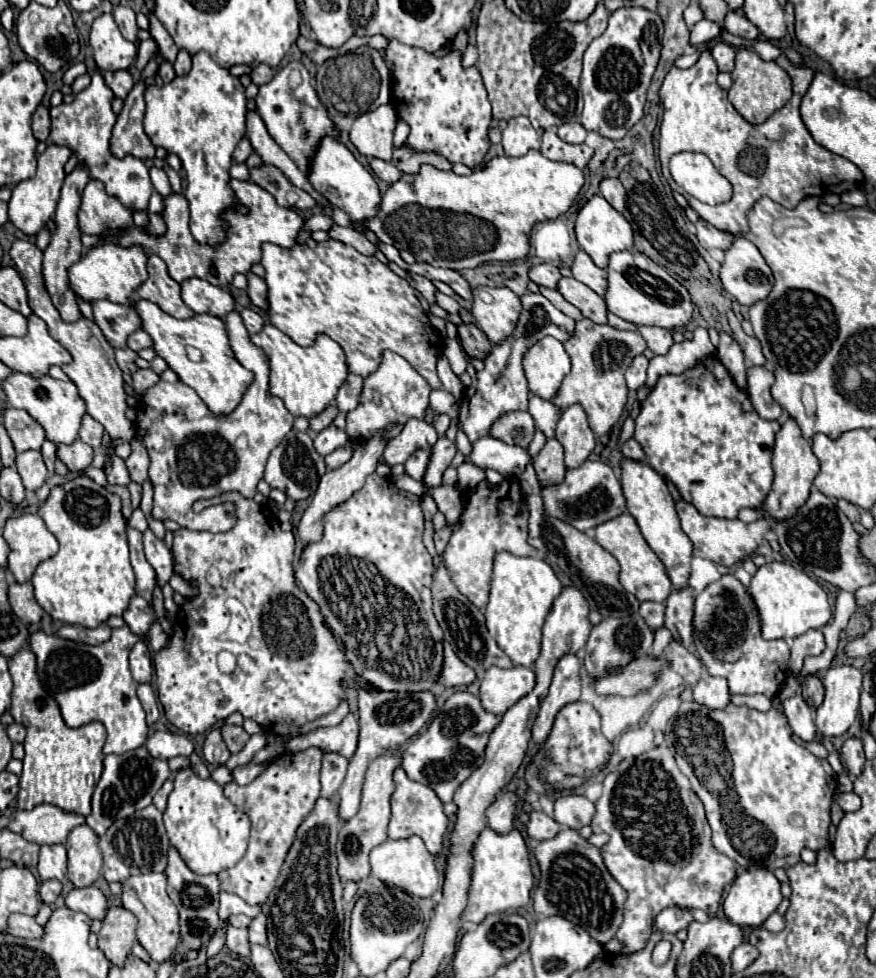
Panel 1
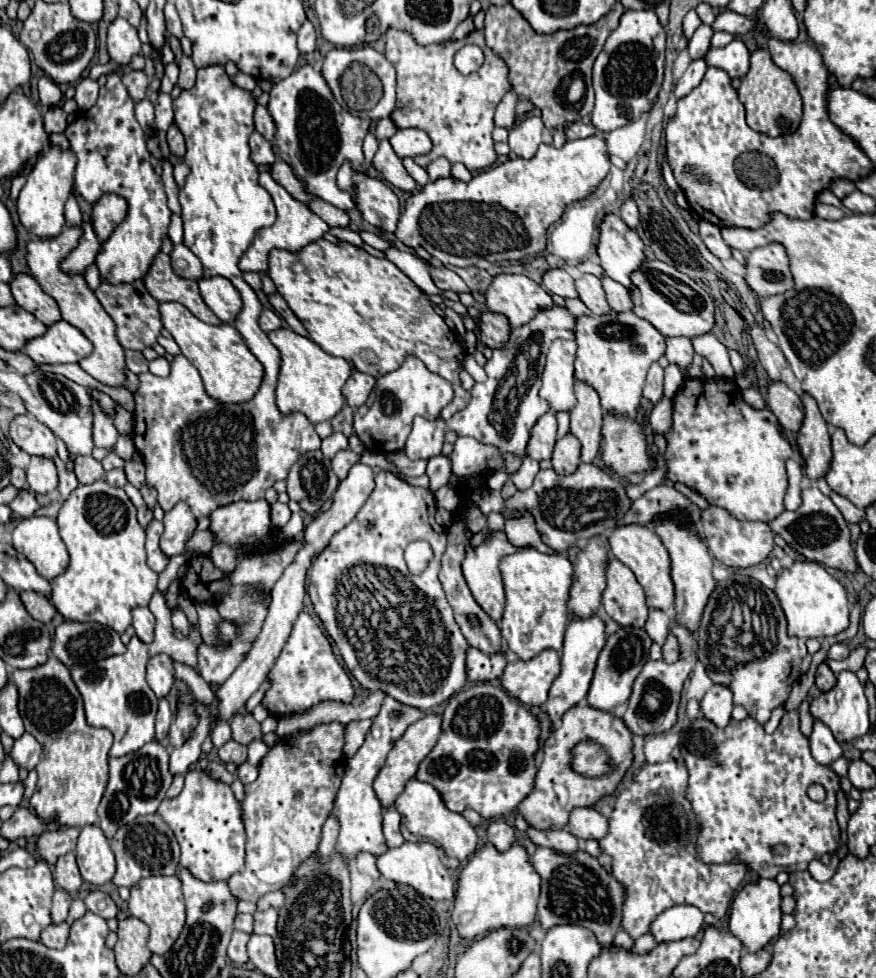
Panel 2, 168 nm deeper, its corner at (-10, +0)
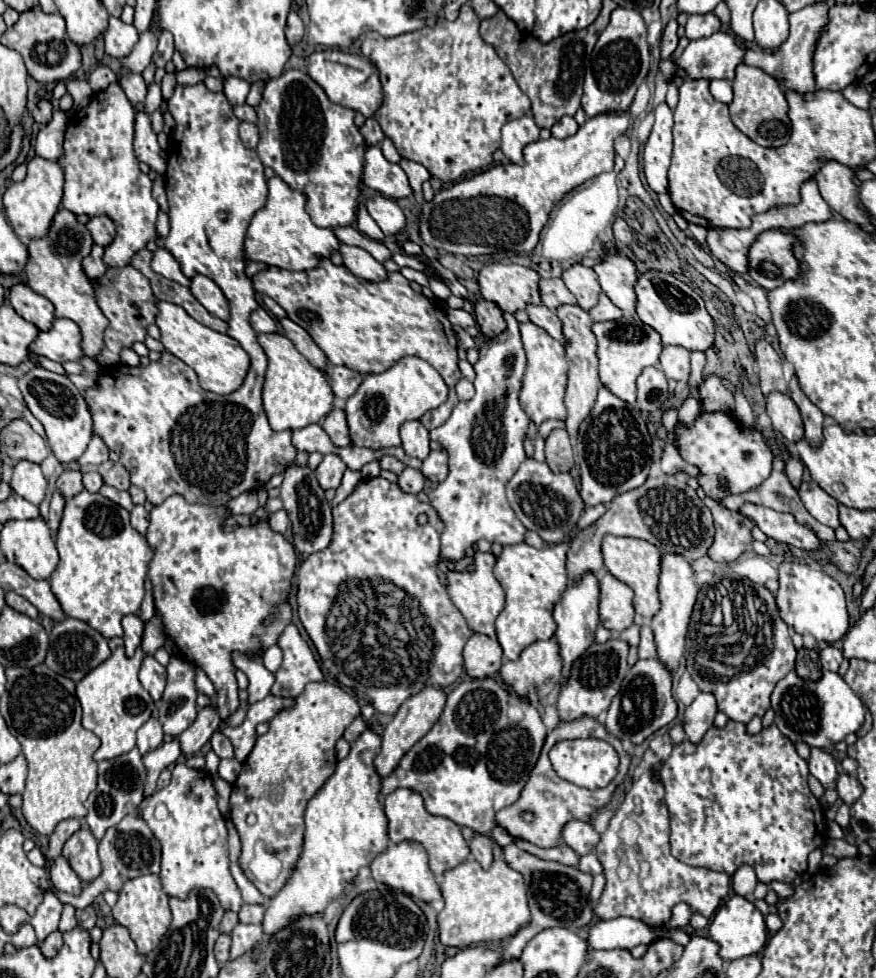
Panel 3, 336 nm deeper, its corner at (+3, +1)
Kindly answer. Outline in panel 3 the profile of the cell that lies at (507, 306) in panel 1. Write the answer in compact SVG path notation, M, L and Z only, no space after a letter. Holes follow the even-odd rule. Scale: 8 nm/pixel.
M489 264L479 272L479 286L483 298L495 302L503 312L525 310L527 304L539 304L541 276L521 264Z

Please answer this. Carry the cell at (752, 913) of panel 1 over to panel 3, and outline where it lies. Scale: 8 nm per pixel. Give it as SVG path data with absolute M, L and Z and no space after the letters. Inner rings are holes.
M733 896L713 916L713 920L709 924L709 938L719 944L719 956L727 962L733 962L737 958L759 954L763 950L763 946L767 942L767 926L765 926L763 914L747 898Z

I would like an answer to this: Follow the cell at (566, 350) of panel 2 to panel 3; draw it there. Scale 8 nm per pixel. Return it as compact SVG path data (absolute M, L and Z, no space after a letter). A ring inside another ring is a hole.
M531 322L519 324L519 330L523 338L523 348L527 354L527 368L523 376L521 394L519 394L521 408L537 426L549 418L565 420L567 410L565 410L563 398L565 398L565 386L567 386L567 358L563 354L563 344Z

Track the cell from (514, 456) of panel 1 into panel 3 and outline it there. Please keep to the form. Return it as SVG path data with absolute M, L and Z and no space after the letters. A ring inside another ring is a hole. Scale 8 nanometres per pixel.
M437 450L437 452L431 452L425 460L423 460L423 466L421 466L421 472L427 480L431 480L433 484L439 484L445 480L447 476L447 452L445 450Z

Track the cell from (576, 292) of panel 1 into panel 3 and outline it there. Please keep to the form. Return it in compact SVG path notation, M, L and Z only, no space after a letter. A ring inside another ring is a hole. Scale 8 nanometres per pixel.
M573 264L569 270L563 272L563 282L573 292L577 304L583 310L591 310L597 304L601 286L597 282L597 274L593 268L587 268L583 264Z

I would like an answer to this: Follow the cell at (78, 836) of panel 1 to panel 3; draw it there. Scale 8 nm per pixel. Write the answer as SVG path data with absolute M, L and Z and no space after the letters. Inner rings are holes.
M89 828L77 830L63 846L63 858L77 872L83 882L91 882L101 874L101 862L97 856L97 838Z

